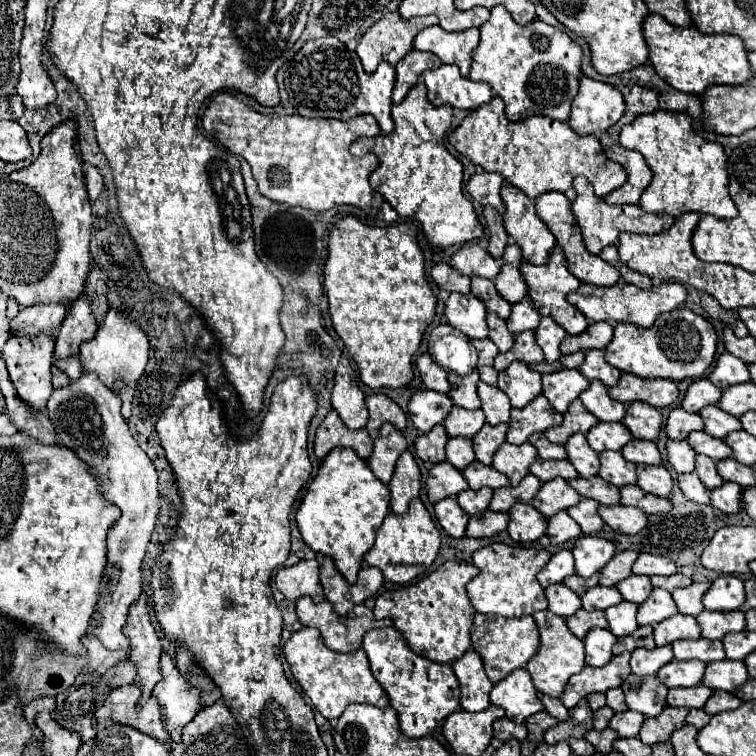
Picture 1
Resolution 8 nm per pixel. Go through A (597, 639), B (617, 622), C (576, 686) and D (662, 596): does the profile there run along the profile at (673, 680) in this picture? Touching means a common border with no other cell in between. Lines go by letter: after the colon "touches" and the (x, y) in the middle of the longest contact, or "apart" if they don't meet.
A: apart
B: apart
C: apart
D: apart

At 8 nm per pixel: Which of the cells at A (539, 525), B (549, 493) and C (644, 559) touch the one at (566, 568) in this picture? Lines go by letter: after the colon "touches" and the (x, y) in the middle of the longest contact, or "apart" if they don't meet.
A: apart
B: apart
C: apart

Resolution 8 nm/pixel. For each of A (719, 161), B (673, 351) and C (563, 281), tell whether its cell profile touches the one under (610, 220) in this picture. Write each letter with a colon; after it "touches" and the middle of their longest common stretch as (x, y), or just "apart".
A: touches (655, 213)
B: apart
C: apart

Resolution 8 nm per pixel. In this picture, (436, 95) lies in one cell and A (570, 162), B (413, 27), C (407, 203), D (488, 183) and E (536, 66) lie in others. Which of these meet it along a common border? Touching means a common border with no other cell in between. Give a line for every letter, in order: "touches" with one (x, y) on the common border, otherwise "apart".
A: touches (482, 104)
B: apart
C: touches (430, 101)
D: apart
E: touches (484, 82)

